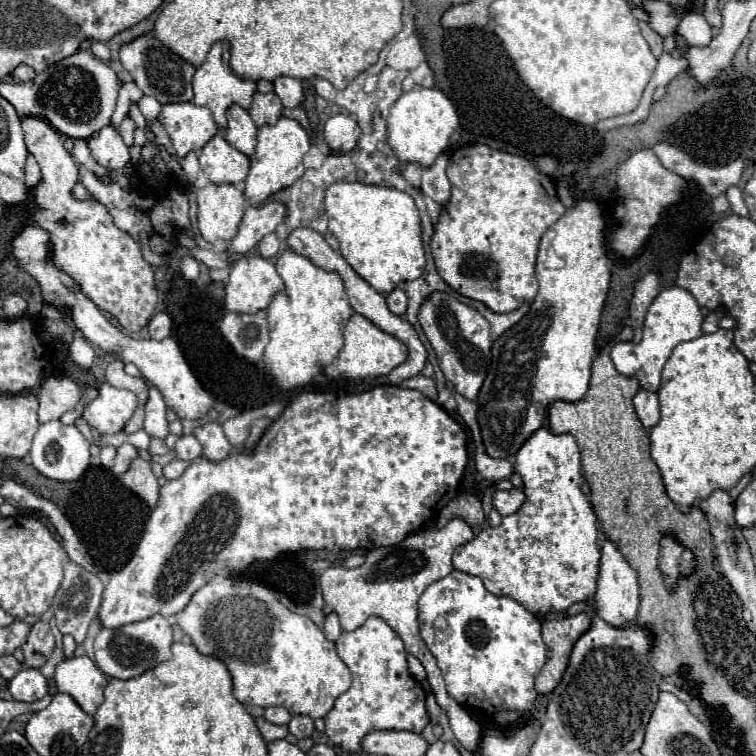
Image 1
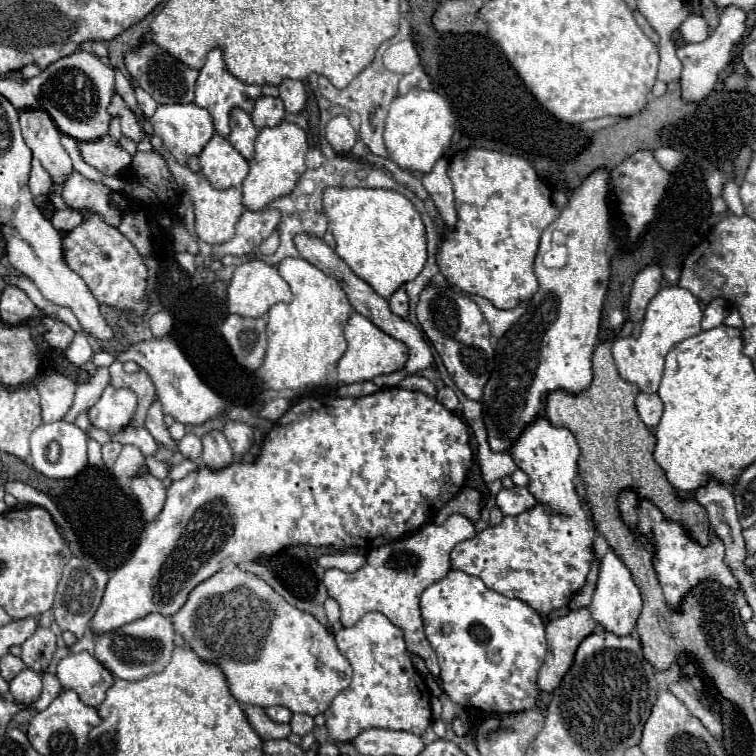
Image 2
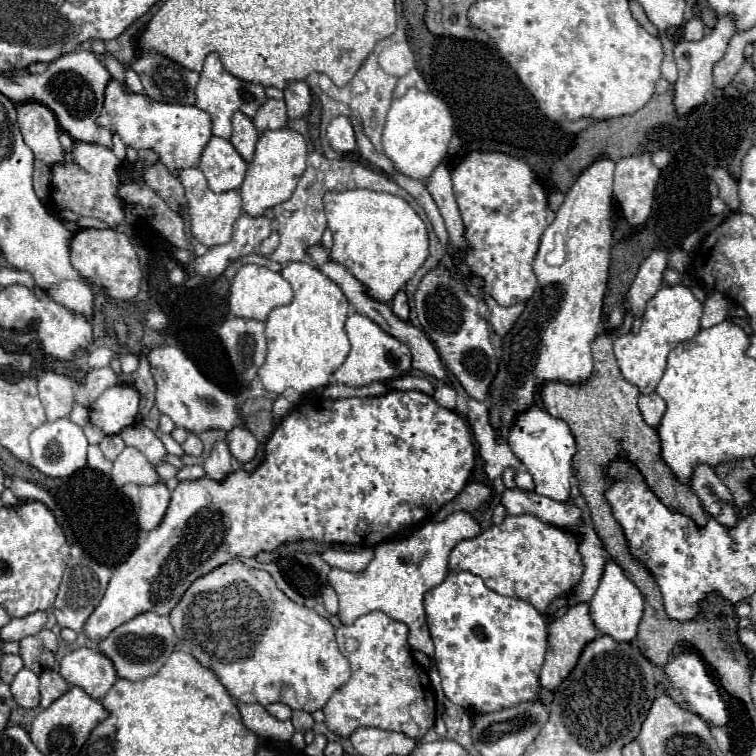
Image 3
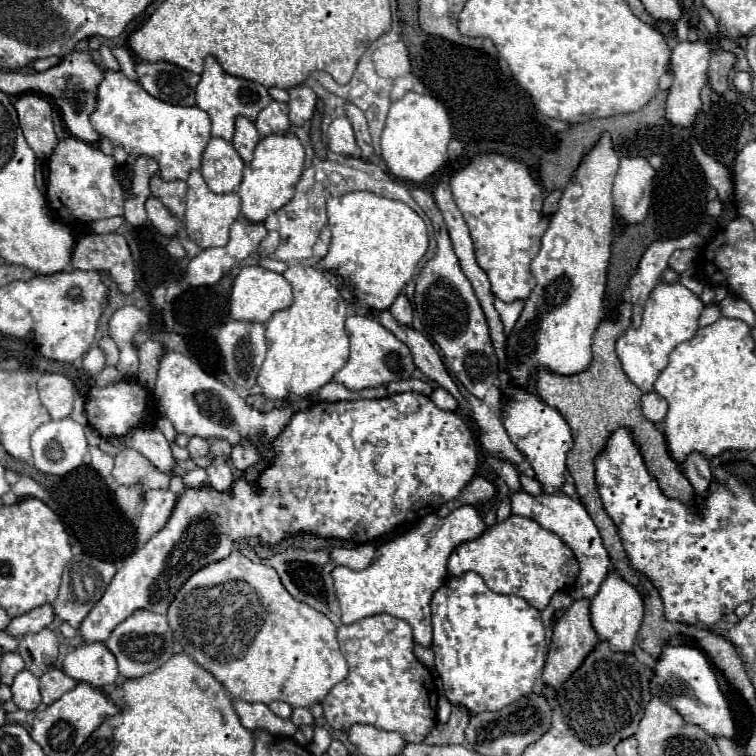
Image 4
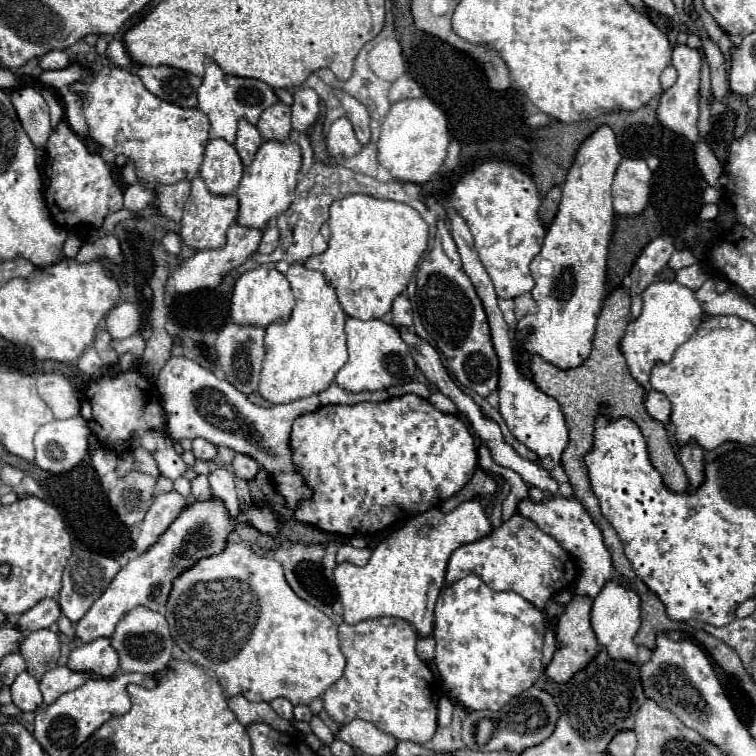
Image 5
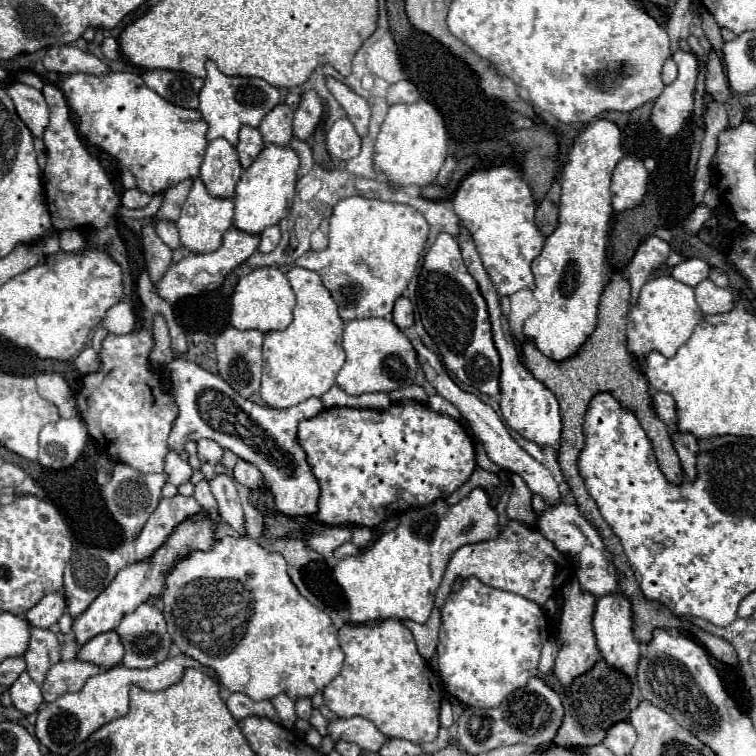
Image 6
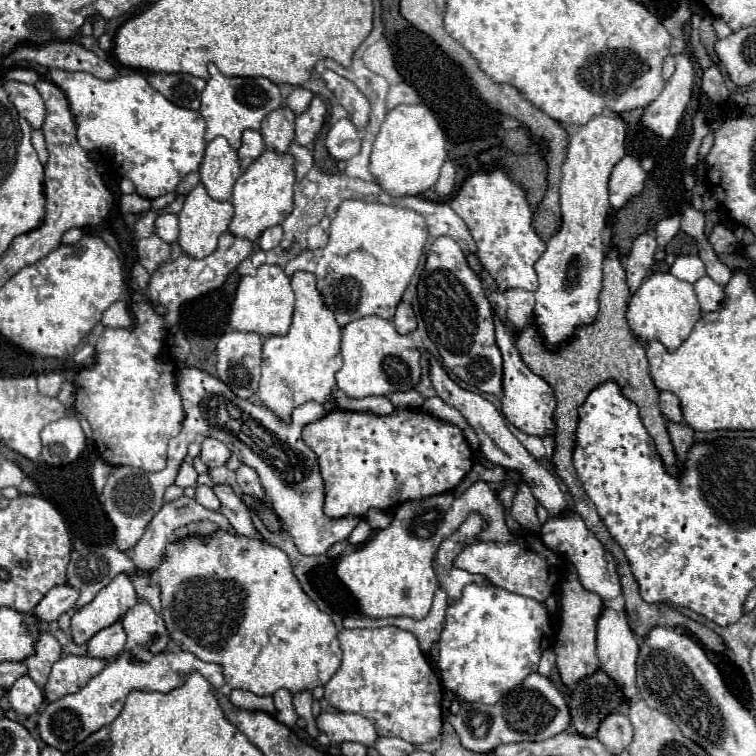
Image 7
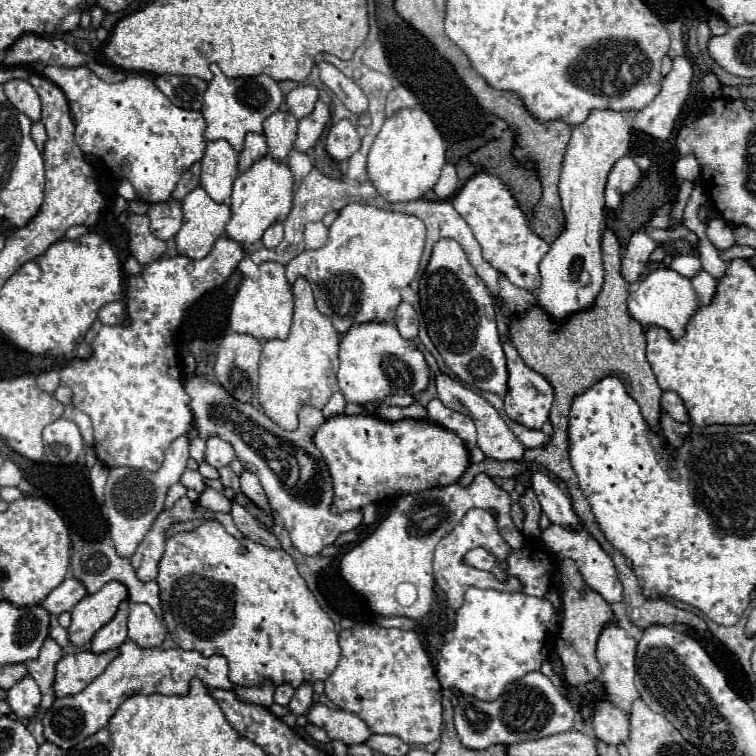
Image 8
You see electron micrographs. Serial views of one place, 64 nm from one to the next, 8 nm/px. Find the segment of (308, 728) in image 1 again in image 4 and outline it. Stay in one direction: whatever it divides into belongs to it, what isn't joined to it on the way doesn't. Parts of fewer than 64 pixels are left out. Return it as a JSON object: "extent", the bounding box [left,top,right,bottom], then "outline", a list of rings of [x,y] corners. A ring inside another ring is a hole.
{"extent":[290,708,314,726],"outline":[[[294,708],[294,714],[292,714],[292,718],[290,718],[296,726],[302,726],[302,724],[314,724],[314,716],[310,714],[310,710],[308,708]]]}

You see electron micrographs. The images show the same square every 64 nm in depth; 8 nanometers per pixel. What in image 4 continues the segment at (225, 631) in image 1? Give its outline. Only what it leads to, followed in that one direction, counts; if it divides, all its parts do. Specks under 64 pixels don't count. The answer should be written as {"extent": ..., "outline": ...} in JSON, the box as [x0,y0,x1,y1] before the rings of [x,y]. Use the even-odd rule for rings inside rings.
{"extent":[168,548,348,708],"outline":[[[232,548],[228,558],[206,564],[182,584],[168,608],[168,622],[184,652],[208,670],[232,698],[244,702],[270,704],[274,700],[284,700],[292,708],[310,708],[322,702],[330,688],[348,676],[348,662],[340,652],[336,626],[322,612],[298,602],[282,586],[280,576],[272,566],[252,562],[240,548]]]}

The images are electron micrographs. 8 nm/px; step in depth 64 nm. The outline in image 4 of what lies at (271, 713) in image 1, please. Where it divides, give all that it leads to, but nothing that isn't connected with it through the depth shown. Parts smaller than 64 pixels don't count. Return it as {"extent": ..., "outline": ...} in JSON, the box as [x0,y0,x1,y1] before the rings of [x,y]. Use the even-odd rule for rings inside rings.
{"extent":[268,700,292,718],"outline":[[[282,700],[272,702],[268,708],[270,708],[276,716],[280,716],[280,718],[290,718],[290,716],[292,716],[292,706],[286,704],[286,702],[282,702]]]}

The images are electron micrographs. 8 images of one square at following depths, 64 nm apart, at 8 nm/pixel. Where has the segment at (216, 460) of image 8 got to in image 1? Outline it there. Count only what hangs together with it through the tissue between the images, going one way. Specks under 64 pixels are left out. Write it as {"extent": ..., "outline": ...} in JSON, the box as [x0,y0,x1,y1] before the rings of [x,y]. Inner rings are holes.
{"extent":[174,436,202,462],"outline":[[[180,436],[174,450],[176,450],[178,458],[186,460],[186,462],[192,462],[202,454],[202,446],[194,436]]]}

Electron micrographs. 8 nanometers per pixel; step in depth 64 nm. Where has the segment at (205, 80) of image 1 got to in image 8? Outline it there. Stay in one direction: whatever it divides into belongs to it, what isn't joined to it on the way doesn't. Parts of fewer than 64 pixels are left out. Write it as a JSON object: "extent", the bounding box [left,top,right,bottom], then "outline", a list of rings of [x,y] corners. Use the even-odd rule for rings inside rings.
{"extent":[202,64,282,152],"outline":[[[212,64],[210,68],[214,74],[214,80],[208,84],[208,90],[204,94],[204,104],[202,104],[202,114],[206,120],[204,138],[208,142],[222,138],[230,142],[230,146],[236,152],[240,152],[244,146],[244,136],[248,132],[262,134],[262,122],[280,108],[282,92],[276,80],[272,80],[266,74],[260,74],[254,78],[228,78],[222,74],[222,70],[216,64]]]}

